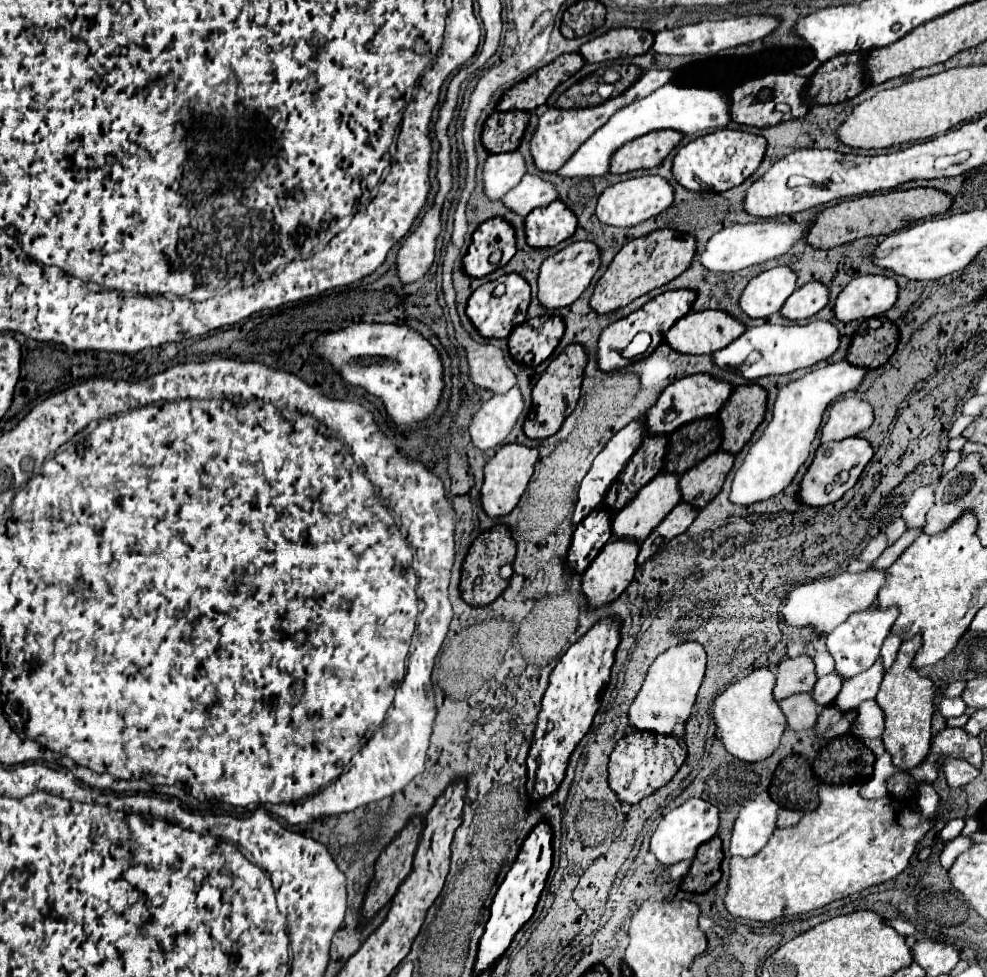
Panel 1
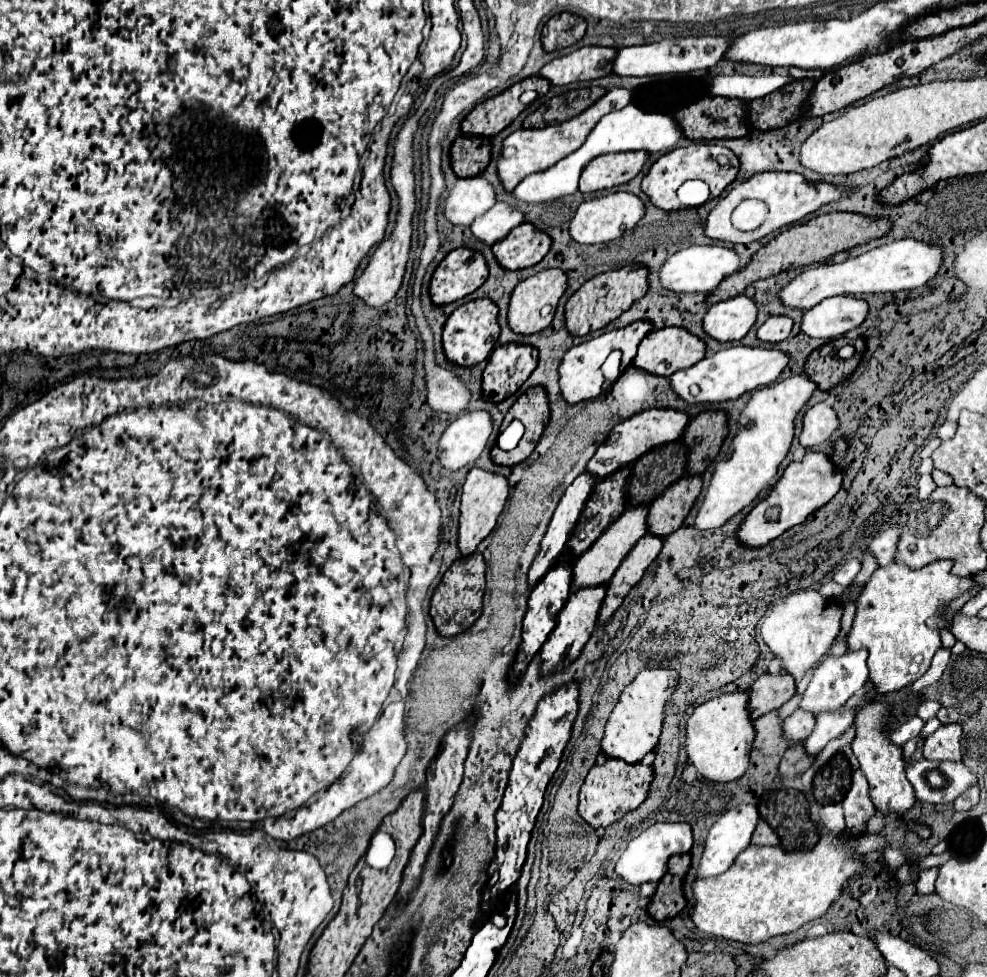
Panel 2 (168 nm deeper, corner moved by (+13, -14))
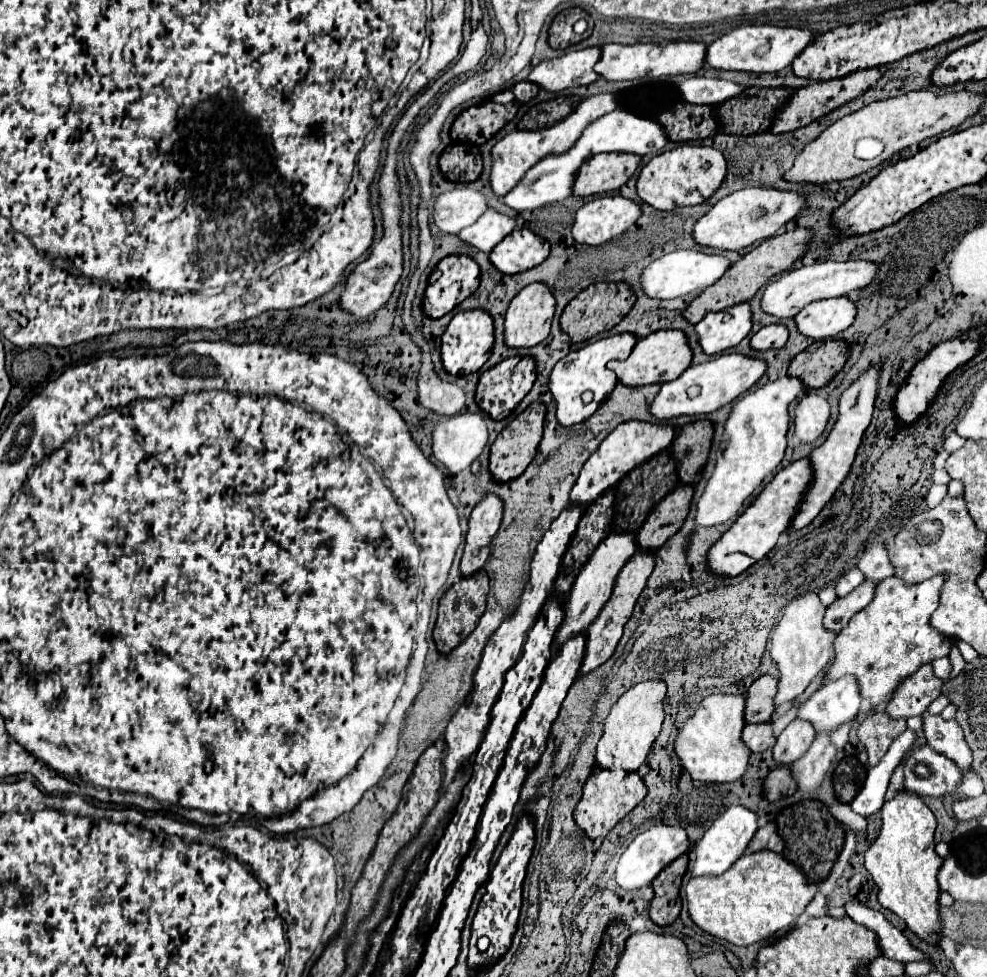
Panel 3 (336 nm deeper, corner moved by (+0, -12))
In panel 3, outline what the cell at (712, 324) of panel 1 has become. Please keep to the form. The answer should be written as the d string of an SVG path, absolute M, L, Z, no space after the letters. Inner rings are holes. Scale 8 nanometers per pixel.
M658 330L646 338L640 338L634 346L628 362L610 362L610 368L616 372L618 380L626 386L644 386L644 384L664 384L678 378L692 362L692 348L682 330Z

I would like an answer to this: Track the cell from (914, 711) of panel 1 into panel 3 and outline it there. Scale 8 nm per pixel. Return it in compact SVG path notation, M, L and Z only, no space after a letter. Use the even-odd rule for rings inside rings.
M900 790L896 792L896 796L888 802L884 802L882 806L882 828L880 828L880 836L878 840L868 848L866 852L866 868L872 874L876 886L880 888L878 892L878 902L882 908L892 910L896 916L900 916L908 928L918 934L920 938L936 944L940 940L940 916L938 916L938 882L936 882L936 874L944 862L944 858L940 858L934 852L934 830L936 830L936 818L930 812L930 808L920 800L918 794L908 792L908 790Z

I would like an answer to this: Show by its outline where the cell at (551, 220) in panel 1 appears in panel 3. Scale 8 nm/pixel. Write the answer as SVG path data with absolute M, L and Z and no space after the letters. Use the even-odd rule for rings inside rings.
M522 228L508 234L492 252L492 264L504 274L526 272L542 264L550 254L550 244L542 236L536 236L532 230Z

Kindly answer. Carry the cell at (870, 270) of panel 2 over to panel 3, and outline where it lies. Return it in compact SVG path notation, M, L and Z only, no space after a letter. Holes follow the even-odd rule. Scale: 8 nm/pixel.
M848 260L848 262L820 262L812 266L804 266L800 270L790 270L782 274L776 282L772 282L762 294L762 310L774 314L778 318L792 318L804 306L816 300L846 296L852 290L868 288L878 280L880 264L870 260Z

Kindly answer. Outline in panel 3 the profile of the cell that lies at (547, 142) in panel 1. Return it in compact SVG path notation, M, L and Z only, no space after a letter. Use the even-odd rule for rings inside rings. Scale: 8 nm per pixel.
M596 94L596 96L588 96L580 102L578 110L574 110L574 114L570 114L568 118L564 118L562 122L544 128L544 130L514 130L510 134L506 134L500 142L496 142L496 146L492 148L492 176L490 176L490 186L498 196L506 196L526 174L526 170L530 170L534 164L538 164L542 158L550 156L550 154L564 154L566 150L570 150L578 138L582 136L582 132L586 130L588 124L592 124L594 120L598 120L604 114L610 114L618 108L618 96L616 94Z

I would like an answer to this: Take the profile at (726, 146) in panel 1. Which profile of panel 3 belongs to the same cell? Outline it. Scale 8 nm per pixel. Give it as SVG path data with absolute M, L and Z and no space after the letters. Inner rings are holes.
M680 144L672 150L654 156L642 168L636 188L638 196L646 204L658 210L674 210L680 206L696 206L706 202L724 184L726 174L728 174L728 162L720 150L710 146Z

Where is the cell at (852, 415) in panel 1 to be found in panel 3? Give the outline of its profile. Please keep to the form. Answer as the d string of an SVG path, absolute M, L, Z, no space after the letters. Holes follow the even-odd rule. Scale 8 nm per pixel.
M808 394L800 400L796 408L796 426L794 432L802 442L814 442L822 436L830 420L830 404L826 398Z

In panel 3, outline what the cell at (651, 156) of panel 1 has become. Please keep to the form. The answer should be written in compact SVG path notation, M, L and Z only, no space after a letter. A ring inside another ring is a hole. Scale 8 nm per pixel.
M622 152L596 154L578 172L574 196L590 196L618 190L632 178L640 162L642 156L638 154L622 154Z

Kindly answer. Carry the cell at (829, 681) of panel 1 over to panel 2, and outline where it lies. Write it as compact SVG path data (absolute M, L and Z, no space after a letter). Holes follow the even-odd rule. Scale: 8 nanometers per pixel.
M795 710L789 718L783 720L783 736L791 742L803 742L815 726L815 716L803 710Z

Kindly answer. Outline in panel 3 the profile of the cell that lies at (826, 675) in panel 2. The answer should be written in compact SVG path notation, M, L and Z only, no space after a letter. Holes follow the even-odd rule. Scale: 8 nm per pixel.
M854 676L824 682L802 706L798 718L814 724L816 732L832 732L860 710L860 686Z

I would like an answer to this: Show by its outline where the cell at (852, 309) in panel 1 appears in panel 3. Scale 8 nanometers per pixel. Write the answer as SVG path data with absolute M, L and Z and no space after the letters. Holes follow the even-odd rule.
M832 298L814 302L794 316L798 330L814 340L826 340L844 332L856 320L856 304L850 298Z

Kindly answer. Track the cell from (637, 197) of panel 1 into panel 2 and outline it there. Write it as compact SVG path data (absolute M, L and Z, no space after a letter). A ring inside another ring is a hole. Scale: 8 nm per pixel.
M613 192L613 194L605 194L593 200L583 202L575 216L571 218L569 224L569 234L575 242L579 244L599 244L599 242L611 242L615 238L619 238L625 230L631 230L645 214L645 206L643 202L627 192Z

